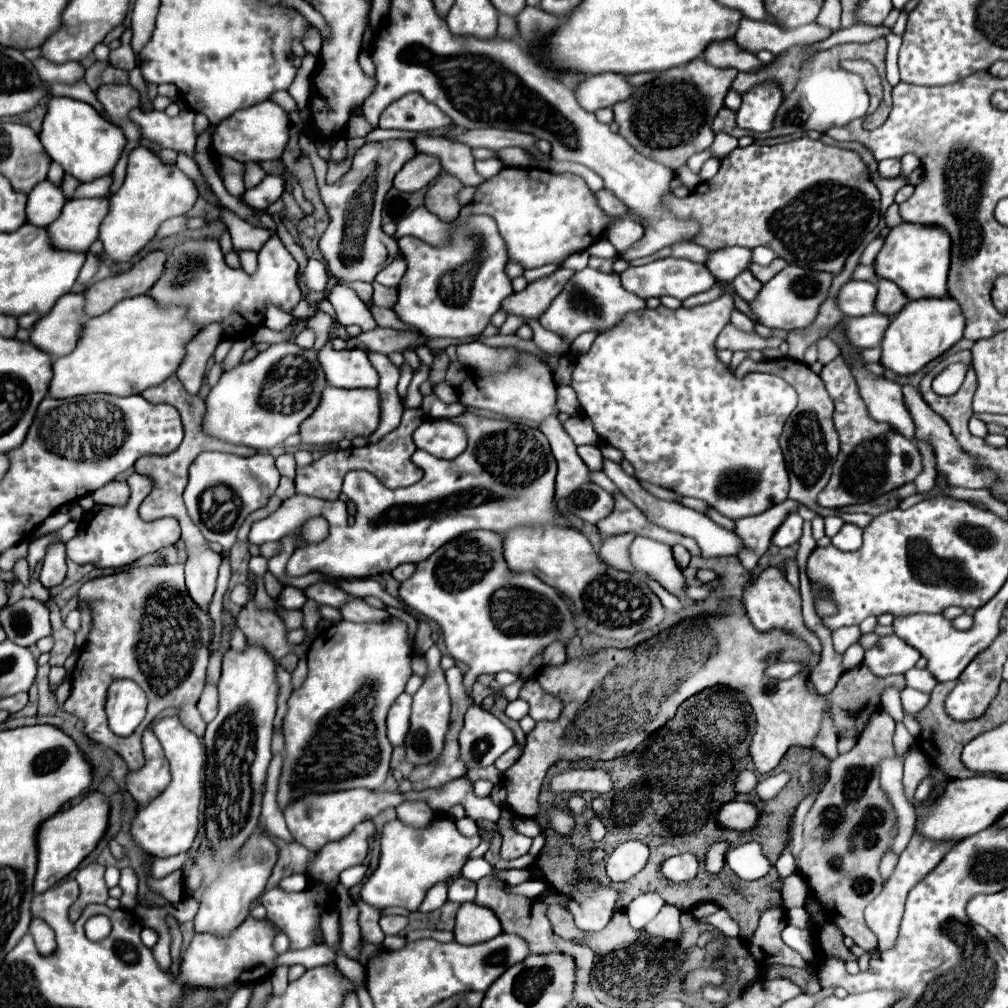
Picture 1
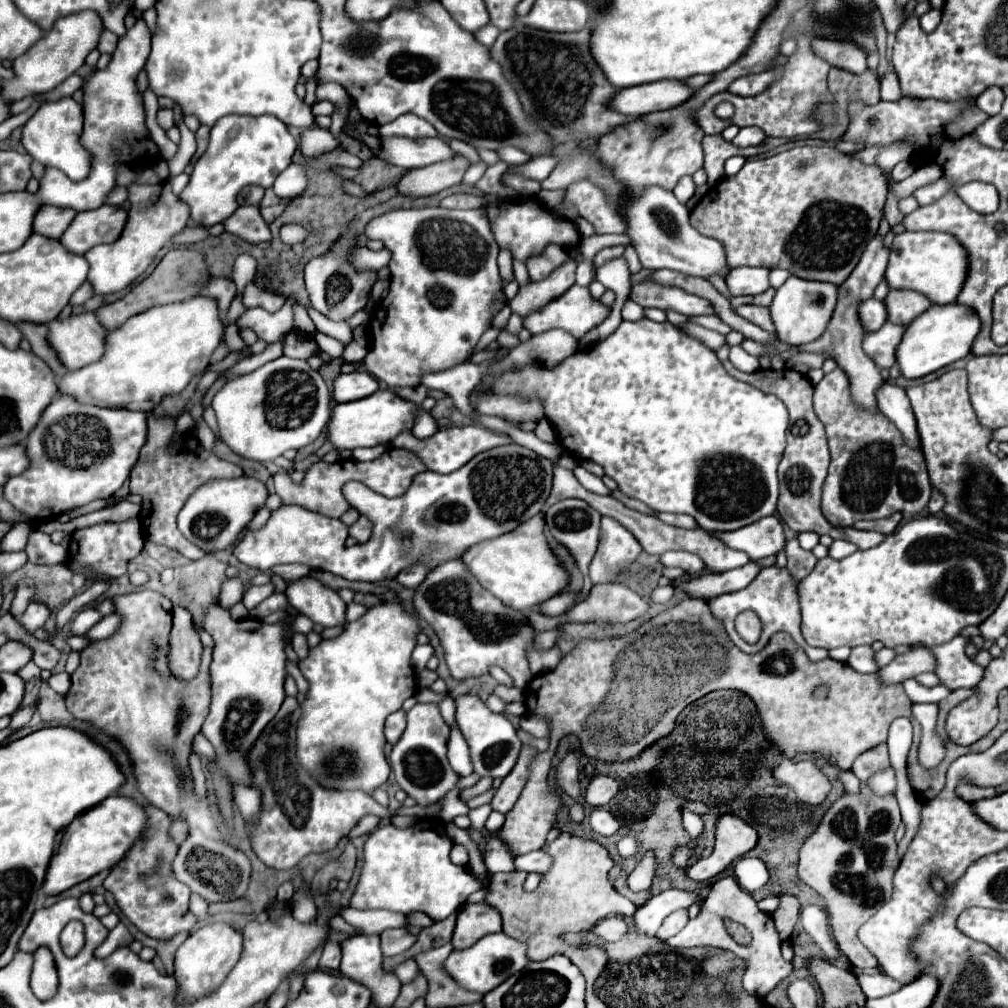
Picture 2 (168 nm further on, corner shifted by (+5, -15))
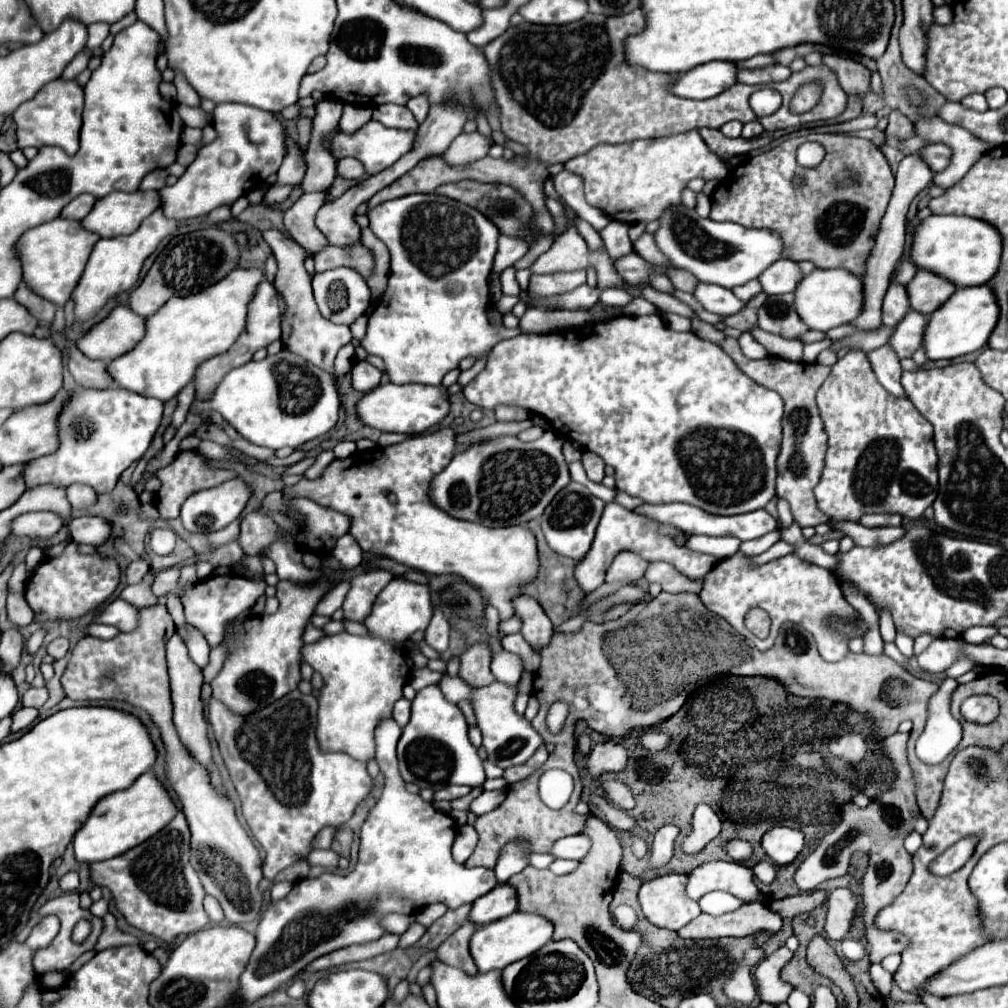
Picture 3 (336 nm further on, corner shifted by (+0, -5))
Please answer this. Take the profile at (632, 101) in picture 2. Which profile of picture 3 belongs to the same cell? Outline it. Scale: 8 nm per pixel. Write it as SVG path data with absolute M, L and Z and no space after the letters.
M712 61L698 65L686 73L676 75L674 83L668 87L670 93L690 99L708 99L736 83L736 65L728 61Z

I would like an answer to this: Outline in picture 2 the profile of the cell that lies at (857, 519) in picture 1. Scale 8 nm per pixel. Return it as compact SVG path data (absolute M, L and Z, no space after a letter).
M725 361L723 367L739 381L745 381L749 385L755 385L757 389L765 393L777 395L789 409L789 429L787 429L787 449L783 453L783 461L779 463L779 503L777 503L777 513L781 515L781 521L793 529L795 533L803 531L813 531L817 535L831 535L833 539L843 539L849 543L855 543L857 549L871 549L885 541L885 533L879 531L857 531L857 529L839 529L827 523L827 519L821 515L821 487L827 475L829 467L829 449L827 449L827 437L825 429L821 427L821 421L817 419L813 411L813 385L811 381L793 371L793 369L783 369L775 371L773 369L759 369L755 373L743 373L731 365L731 361Z

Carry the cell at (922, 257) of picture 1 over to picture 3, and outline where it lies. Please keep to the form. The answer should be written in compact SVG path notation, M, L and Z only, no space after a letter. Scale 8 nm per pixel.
M930 215L914 227L908 259L918 269L926 269L956 287L970 287L984 285L994 277L1000 263L1000 253L1002 239L992 225L960 215Z

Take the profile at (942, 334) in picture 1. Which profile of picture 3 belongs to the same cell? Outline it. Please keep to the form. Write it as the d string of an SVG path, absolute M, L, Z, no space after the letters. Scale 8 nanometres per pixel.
M986 285L978 287L960 287L956 289L946 303L942 303L928 319L924 335L922 335L922 349L928 359L954 359L972 351L978 351L988 341L994 325L998 321L998 305L994 293Z

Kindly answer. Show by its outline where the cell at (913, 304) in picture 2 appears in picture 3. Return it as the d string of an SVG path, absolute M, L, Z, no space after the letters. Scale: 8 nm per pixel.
M918 271L914 279L906 285L908 297L910 297L910 307L918 313L930 315L934 313L952 293L954 285L930 271Z

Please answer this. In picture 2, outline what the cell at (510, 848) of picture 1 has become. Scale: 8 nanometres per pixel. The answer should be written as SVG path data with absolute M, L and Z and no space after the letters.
M539 849L539 851L533 851L529 855L521 855L515 859L515 865L519 871L537 871L537 873L547 873L549 867L553 865L553 859L547 855L547 851Z

